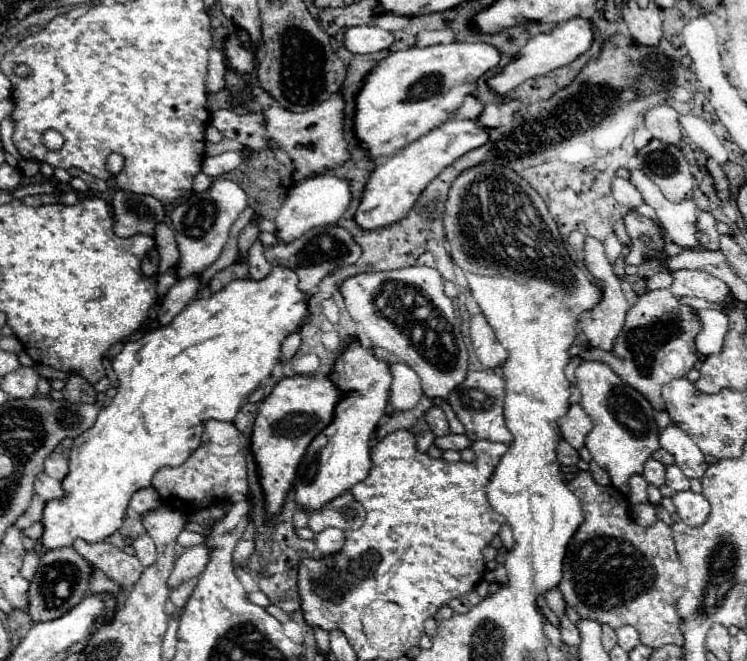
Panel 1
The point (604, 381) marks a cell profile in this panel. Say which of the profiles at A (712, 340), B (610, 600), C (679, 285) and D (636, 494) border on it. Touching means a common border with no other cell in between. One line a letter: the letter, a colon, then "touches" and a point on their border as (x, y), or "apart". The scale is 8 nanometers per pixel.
A: apart
B: touches (618, 489)
C: apart
D: touches (629, 480)

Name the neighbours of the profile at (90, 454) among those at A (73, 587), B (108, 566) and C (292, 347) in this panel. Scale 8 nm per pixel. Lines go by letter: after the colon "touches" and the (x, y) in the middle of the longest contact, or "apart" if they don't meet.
A: touches (57, 548)
B: touches (87, 541)
C: touches (283, 341)

